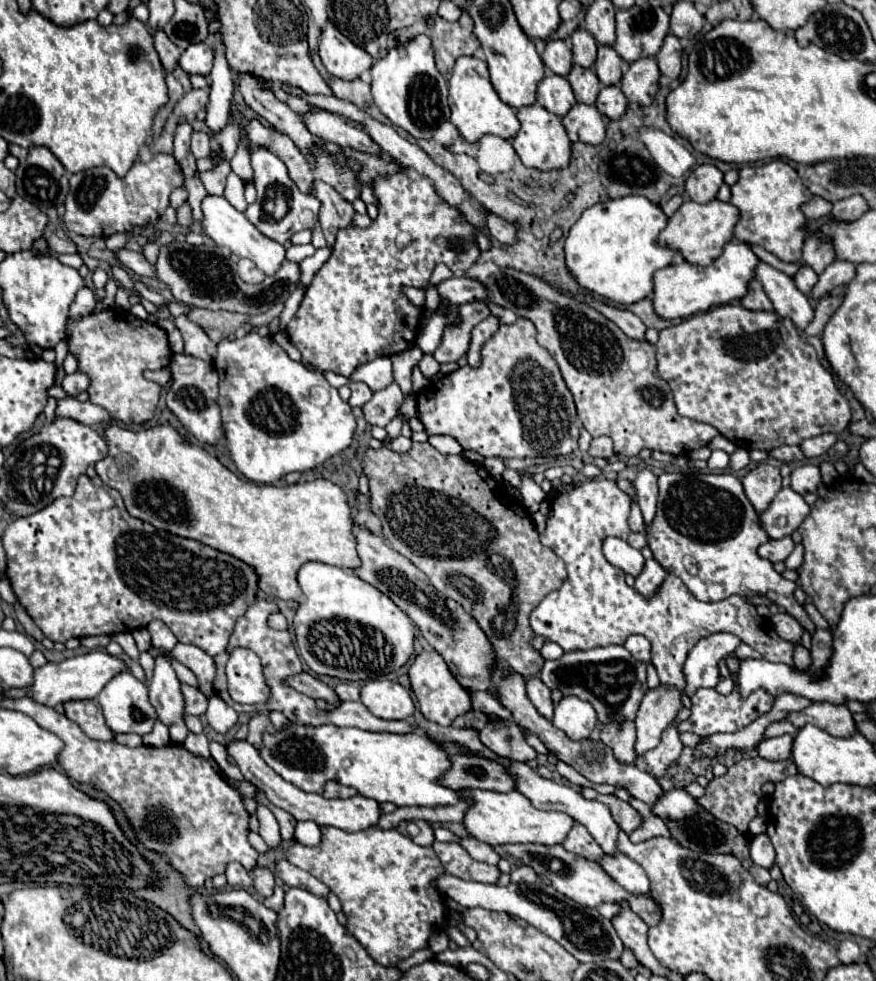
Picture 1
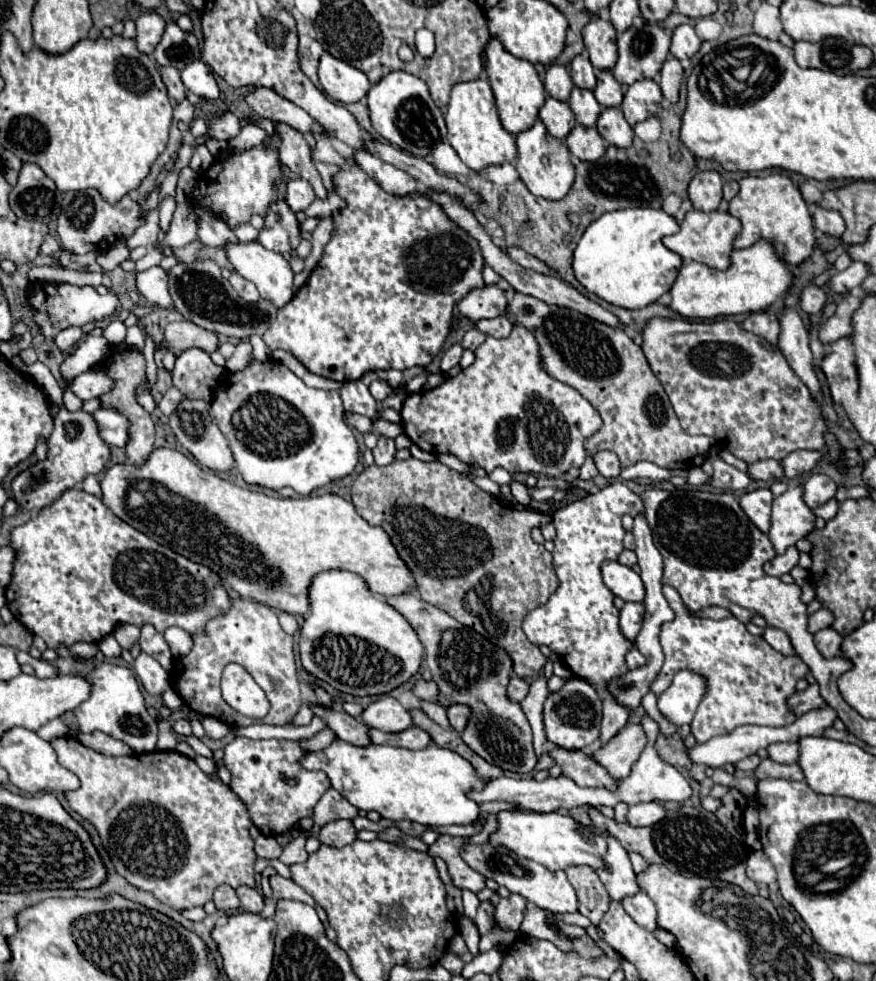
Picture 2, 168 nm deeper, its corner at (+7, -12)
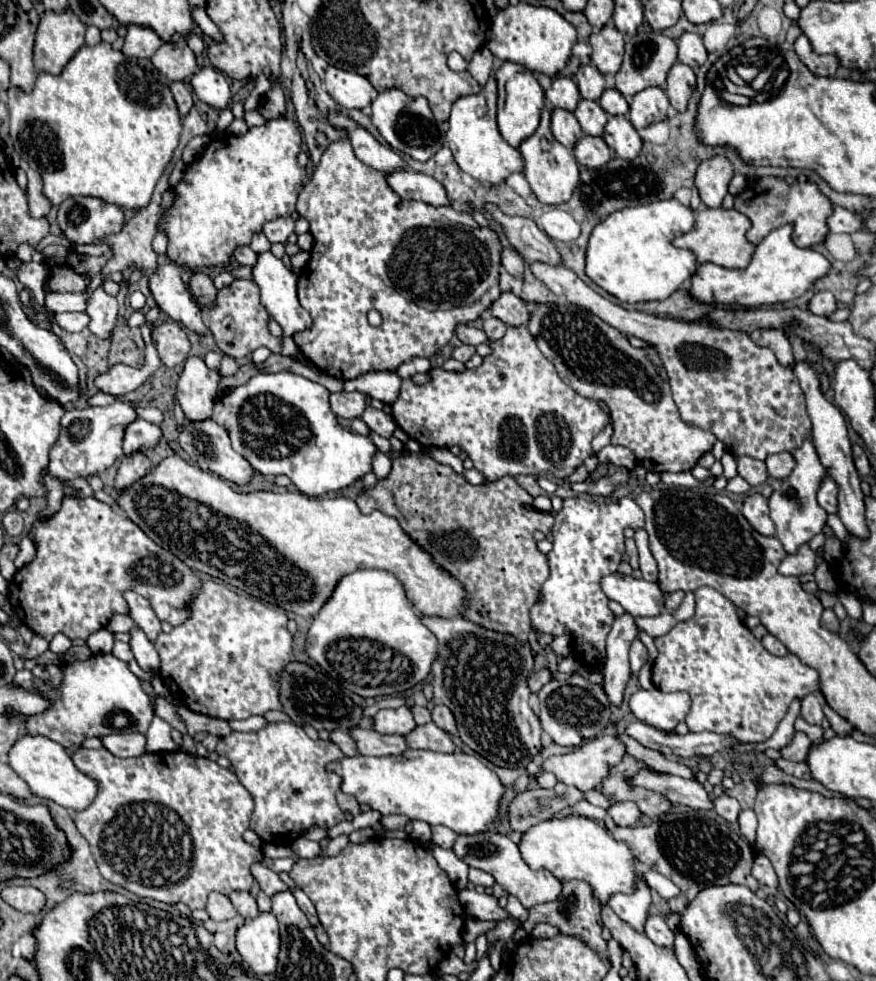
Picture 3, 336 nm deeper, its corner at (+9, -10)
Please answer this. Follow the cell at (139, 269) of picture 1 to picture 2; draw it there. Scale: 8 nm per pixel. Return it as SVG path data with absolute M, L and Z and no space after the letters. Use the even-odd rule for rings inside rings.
M150 267L148 271L136 273L136 287L148 301L156 303L162 309L174 311L172 297L168 293L168 271L162 267Z

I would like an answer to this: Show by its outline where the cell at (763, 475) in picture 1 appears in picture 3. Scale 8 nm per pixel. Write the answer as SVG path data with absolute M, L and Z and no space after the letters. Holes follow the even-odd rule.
M750 493L744 499L742 513L758 533L774 535L774 523L768 515L768 499L762 493Z

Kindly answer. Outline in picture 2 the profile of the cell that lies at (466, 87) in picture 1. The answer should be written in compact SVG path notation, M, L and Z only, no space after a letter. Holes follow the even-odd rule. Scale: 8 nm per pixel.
M476 79L468 83L458 83L452 87L450 103L446 109L446 125L448 125L448 143L454 147L458 157L472 171L482 171L490 165L514 163L516 161L516 137L510 135L496 113L494 95L490 83L486 79Z

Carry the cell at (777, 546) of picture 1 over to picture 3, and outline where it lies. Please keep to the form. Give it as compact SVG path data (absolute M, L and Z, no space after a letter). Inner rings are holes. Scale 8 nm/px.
M802 545L794 555L786 555L778 567L778 573L780 575L804 575L804 573L814 573L816 565L814 565L814 559L816 559L816 553L808 547L808 545Z

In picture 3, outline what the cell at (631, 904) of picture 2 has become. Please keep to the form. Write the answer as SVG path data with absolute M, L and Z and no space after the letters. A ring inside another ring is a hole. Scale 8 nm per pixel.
M648 915L646 923L644 923L644 933L656 943L656 945L664 945L664 947L672 947L674 941L674 933L670 931L670 927L666 925L666 919L660 915Z

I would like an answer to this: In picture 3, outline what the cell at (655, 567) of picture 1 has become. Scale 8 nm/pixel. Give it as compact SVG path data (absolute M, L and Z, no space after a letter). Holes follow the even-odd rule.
M622 613L614 619L606 641L606 663L604 663L604 691L612 707L620 707L624 689L630 679L628 649L638 637L638 627L630 613Z

